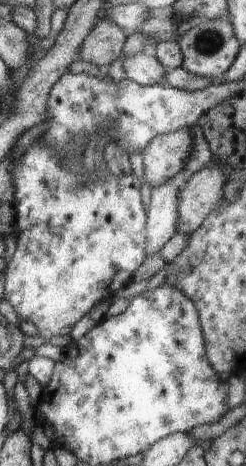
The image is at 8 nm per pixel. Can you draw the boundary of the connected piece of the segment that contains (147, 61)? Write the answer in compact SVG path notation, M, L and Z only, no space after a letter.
M153 54L122 55L122 59L127 79L148 86L165 83L168 70Z

